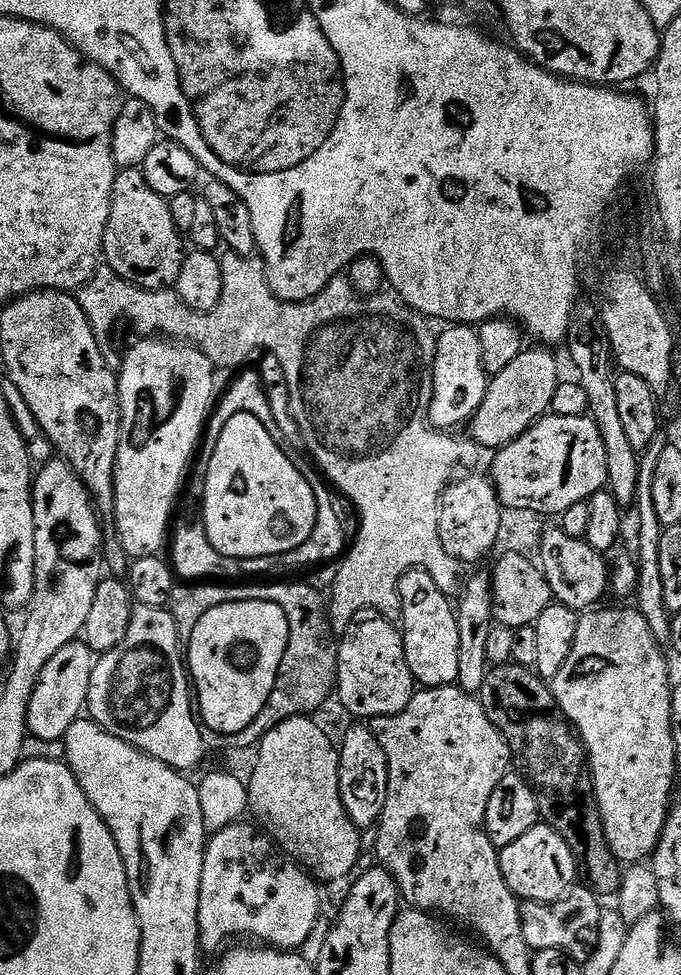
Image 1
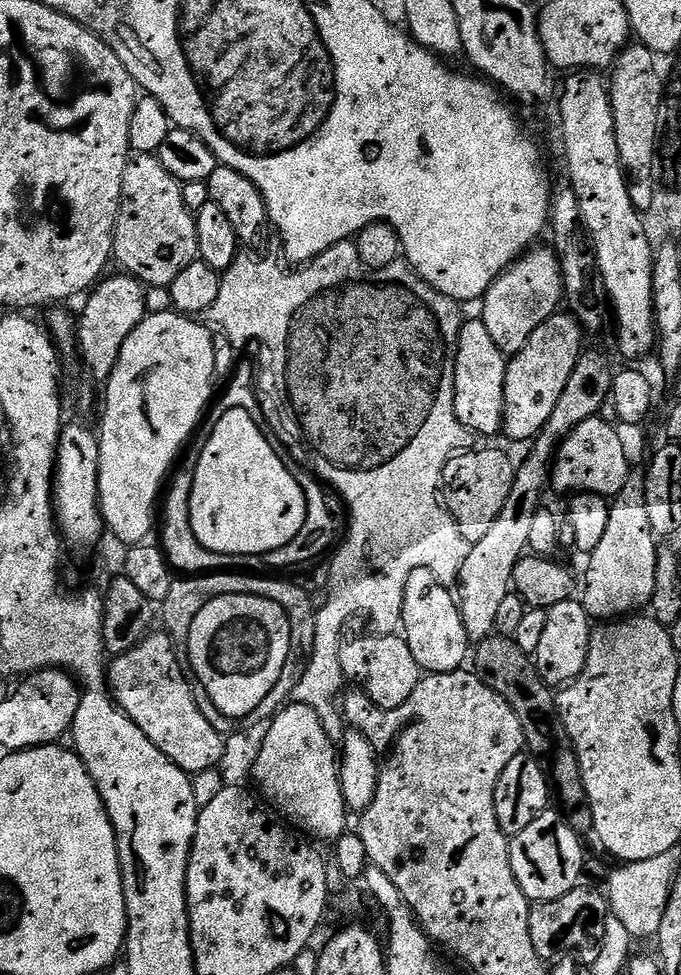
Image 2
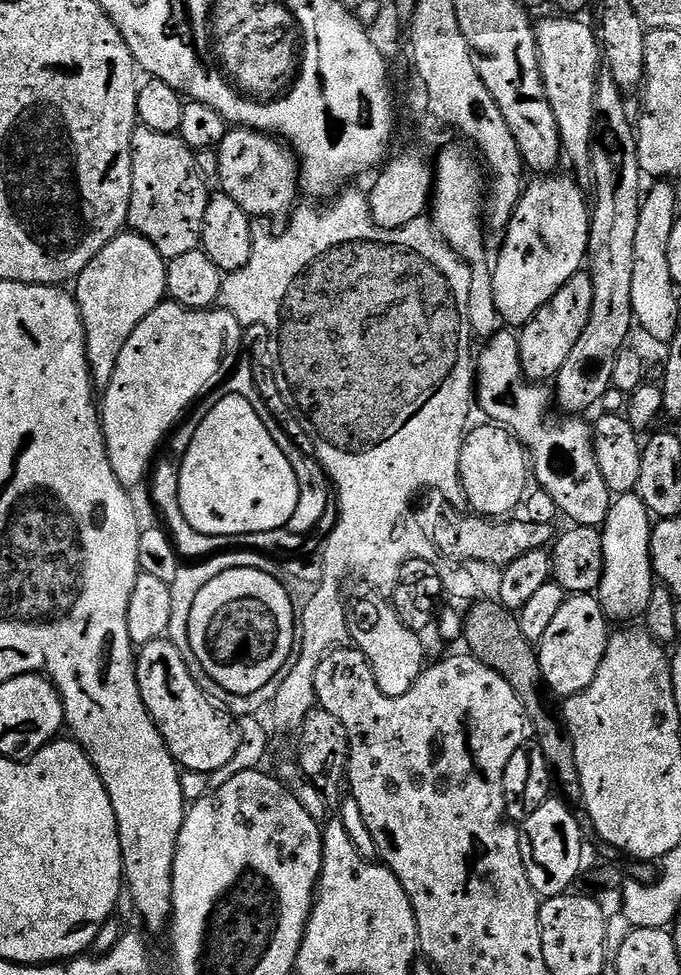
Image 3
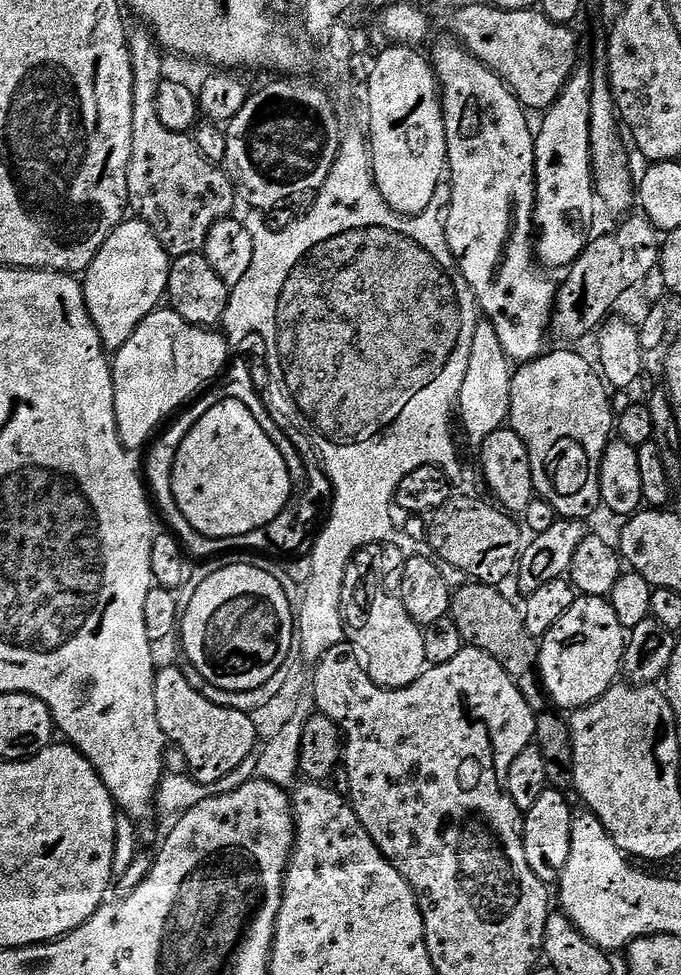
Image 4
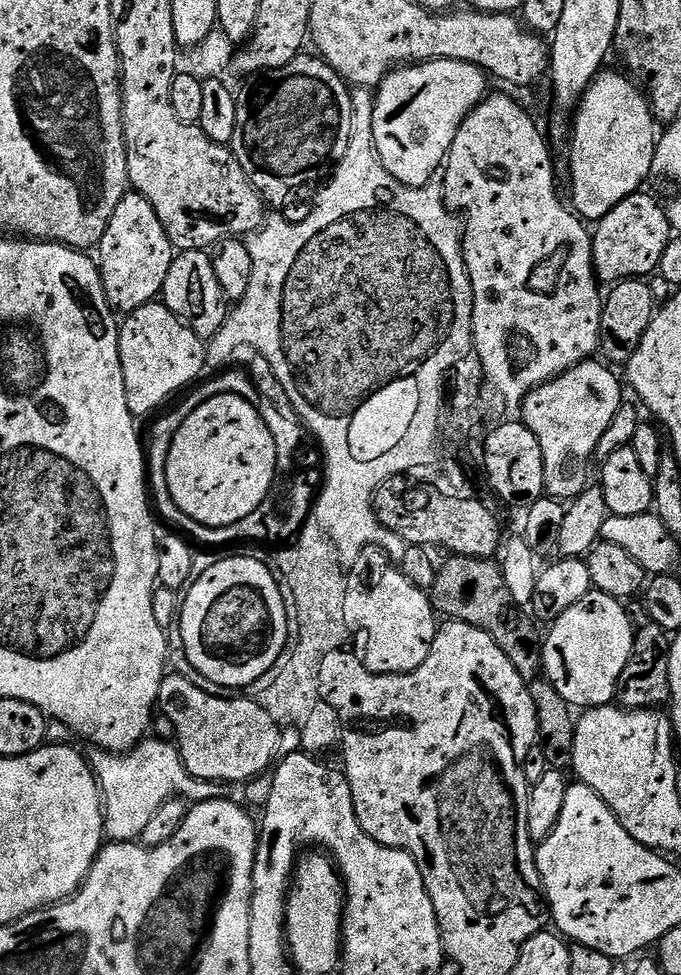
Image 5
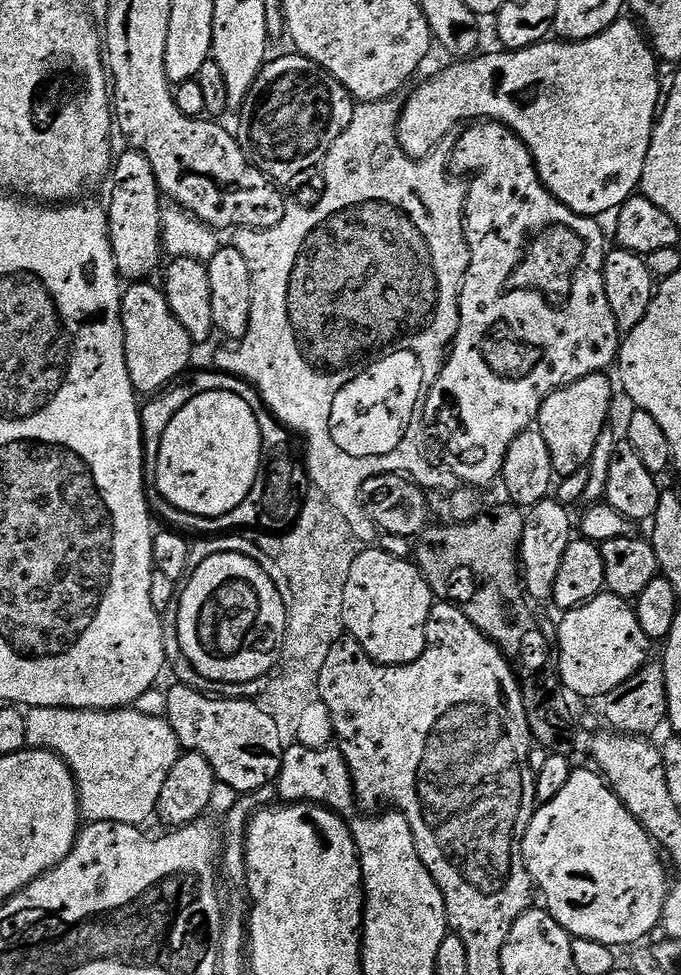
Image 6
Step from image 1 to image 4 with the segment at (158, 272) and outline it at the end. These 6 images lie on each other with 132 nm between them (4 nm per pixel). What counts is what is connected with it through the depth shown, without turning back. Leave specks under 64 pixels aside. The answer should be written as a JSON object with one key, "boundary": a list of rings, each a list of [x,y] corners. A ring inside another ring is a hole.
{"boundary":[[[140,26],[137,32],[129,31],[128,53],[132,59],[132,149],[128,163],[128,203],[131,211],[139,219],[154,230],[158,242],[168,252],[169,257],[195,256],[203,253],[206,234],[210,234],[210,226],[216,220],[222,220],[233,215],[232,207],[238,204],[236,191],[223,167],[211,164],[198,150],[191,135],[174,130],[166,130],[158,119],[156,95],[161,80],[165,79],[162,49],[156,43],[155,36],[147,27]]]}

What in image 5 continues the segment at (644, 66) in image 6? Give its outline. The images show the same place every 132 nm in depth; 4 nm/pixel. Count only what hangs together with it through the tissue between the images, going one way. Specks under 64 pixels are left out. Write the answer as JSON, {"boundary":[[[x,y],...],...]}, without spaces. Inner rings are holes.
{"boundary":[[[428,60],[425,64],[409,64],[392,69],[375,89],[372,105],[374,146],[382,166],[386,166],[388,173],[398,178],[398,182],[411,188],[423,188],[425,184],[433,183],[435,176],[432,175],[435,172],[437,175],[448,159],[454,134],[458,134],[464,119],[489,95],[488,83],[490,80],[484,69],[461,60]],[[601,71],[581,98],[580,107],[574,113],[576,121],[572,124],[572,145],[568,148],[568,176],[572,179],[570,204],[576,215],[588,222],[600,221],[610,214],[610,210],[614,210],[614,206],[618,206],[618,202],[645,187],[644,179],[653,175],[652,163],[658,139],[658,121],[652,114],[652,105],[648,102],[645,89],[623,71],[608,71]]]}

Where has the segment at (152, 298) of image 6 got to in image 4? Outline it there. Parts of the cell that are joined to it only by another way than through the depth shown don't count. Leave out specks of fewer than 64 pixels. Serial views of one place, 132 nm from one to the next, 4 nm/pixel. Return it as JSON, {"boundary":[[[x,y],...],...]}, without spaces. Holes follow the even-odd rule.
{"boundary":[[[164,306],[141,322],[110,363],[118,434],[125,448],[137,450],[157,435],[156,427],[171,412],[179,413],[199,388],[207,389],[228,368],[230,353],[219,331],[186,322],[171,307]]]}

